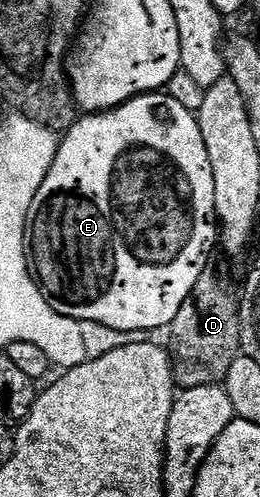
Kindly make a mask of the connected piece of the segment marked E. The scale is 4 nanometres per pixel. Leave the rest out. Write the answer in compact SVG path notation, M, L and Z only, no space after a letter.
M167 91L143 93L106 113L80 116L75 125L62 134L57 155L45 175L45 183L41 183L35 196L35 208L29 221L29 264L53 311L80 323L101 323L110 329L132 335L170 327L185 299L189 299L193 287L197 287L197 279L208 272L207 256L211 248L217 245L220 232L215 216L215 190L210 188L212 183L213 167L209 165L209 151L205 151L199 118L177 103Z

